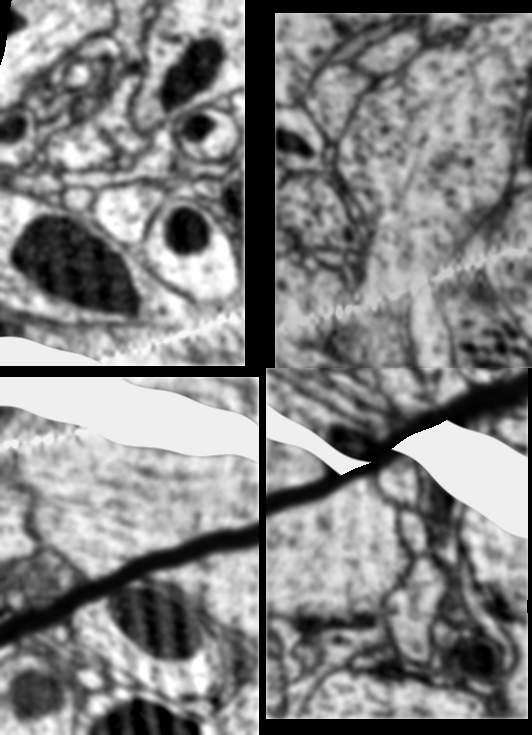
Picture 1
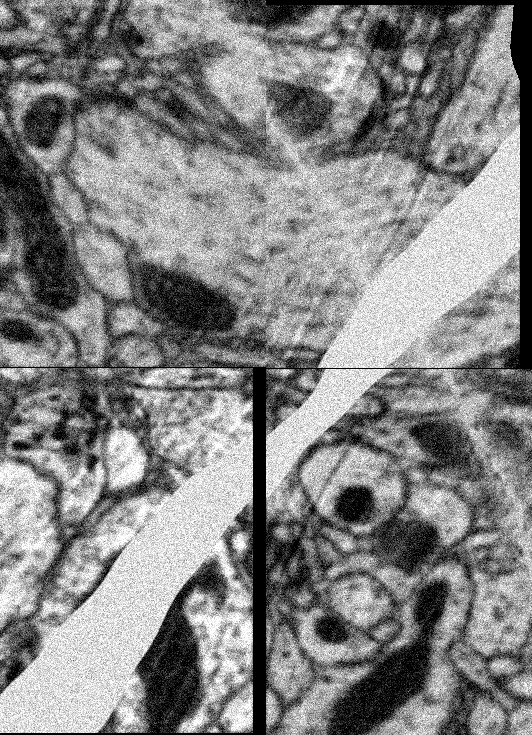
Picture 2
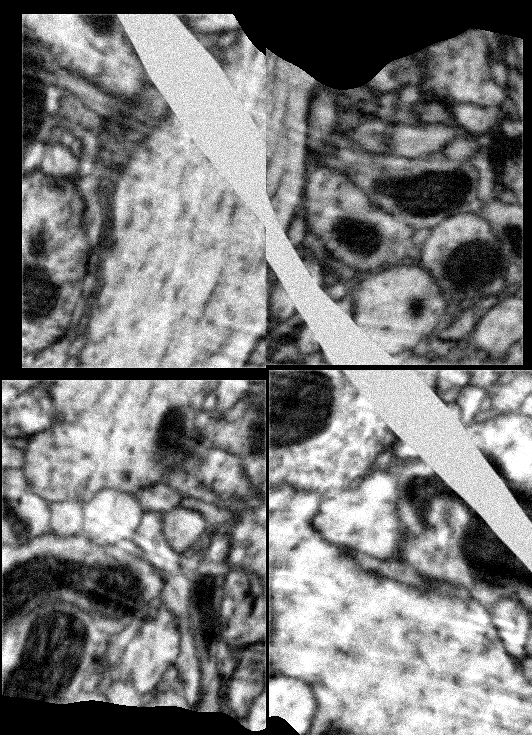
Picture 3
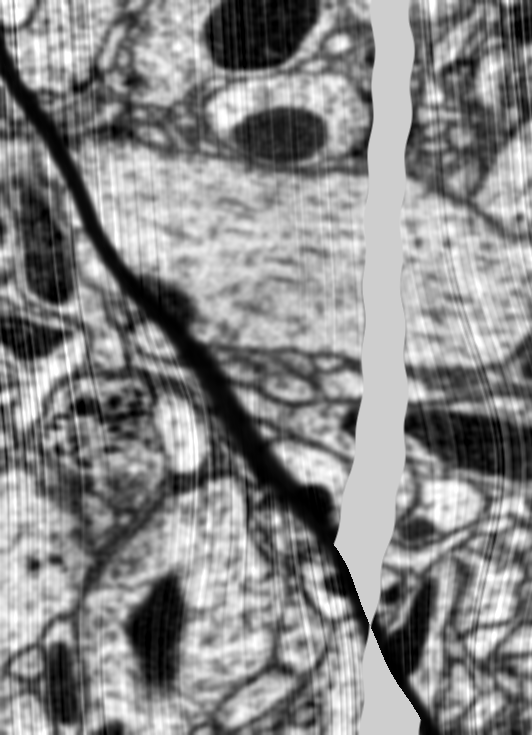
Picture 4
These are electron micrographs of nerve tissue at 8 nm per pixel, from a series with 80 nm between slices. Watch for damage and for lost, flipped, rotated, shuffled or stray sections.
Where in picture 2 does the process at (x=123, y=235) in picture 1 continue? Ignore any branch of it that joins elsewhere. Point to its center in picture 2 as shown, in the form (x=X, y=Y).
(x=438, y=518)

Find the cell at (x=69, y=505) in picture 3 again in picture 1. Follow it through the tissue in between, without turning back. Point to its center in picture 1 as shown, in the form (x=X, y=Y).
(x=414, y=532)

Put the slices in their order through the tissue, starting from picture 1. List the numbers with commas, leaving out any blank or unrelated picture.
1, 4, 2, 3

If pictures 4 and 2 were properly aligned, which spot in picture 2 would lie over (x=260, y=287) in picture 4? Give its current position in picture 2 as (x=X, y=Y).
(x=274, y=296)

